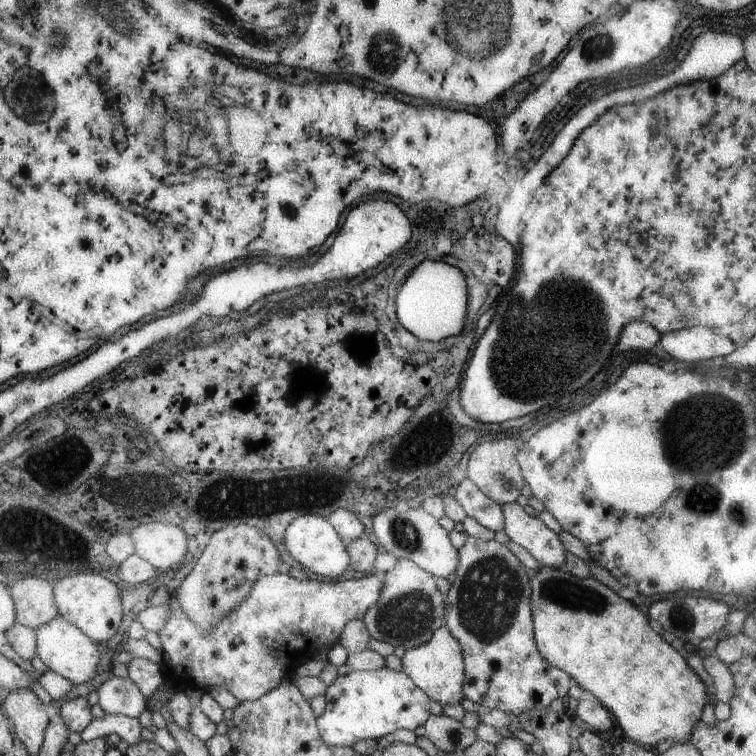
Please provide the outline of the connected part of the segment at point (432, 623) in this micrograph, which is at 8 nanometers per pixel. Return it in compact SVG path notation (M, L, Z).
M397 559L395 566L378 575L383 588L379 590L377 602L371 604L363 614L362 622L370 638L385 642L389 646L409 650L425 644L435 630L445 627L445 602L443 594L435 586L436 578L418 568L411 560Z

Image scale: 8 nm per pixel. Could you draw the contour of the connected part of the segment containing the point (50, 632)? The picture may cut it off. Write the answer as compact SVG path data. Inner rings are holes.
M59 614L47 624L35 630L36 656L47 666L48 671L65 678L73 685L89 681L97 670L99 662L98 646L91 641L79 628L66 622Z

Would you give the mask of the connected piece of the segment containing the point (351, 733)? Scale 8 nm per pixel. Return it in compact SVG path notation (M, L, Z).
M385 666L377 670L355 671L351 670L343 676L337 676L330 686L326 686L325 705L323 714L316 718L317 731L321 740L330 748L341 746L350 748L357 740L379 741L382 736L392 733L397 729L415 731L420 725L424 725L429 718L428 710L430 699L402 671L394 672Z

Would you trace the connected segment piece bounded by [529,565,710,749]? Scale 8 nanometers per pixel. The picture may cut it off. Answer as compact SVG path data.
M540 566L537 570L530 572L529 586L531 588L531 595L529 596L529 610L531 610L531 618L533 622L533 640L537 648L537 652L550 666L563 670L578 686L583 688L589 694L597 698L600 705L602 705L621 727L626 739L637 742L638 745L645 748L654 748L659 742L663 740L672 740L673 743L684 744L687 742L687 734L691 735L695 724L700 720L703 712L703 707L710 702L710 697L707 695L705 684L691 671L687 666L687 662L683 660L683 656L669 646L669 643L663 640L663 636L659 636L656 627L651 621L644 616L640 610L635 607L631 601L619 598L613 590L603 586L597 582L593 577L575 578L566 572L564 568L547 568L547 566Z

